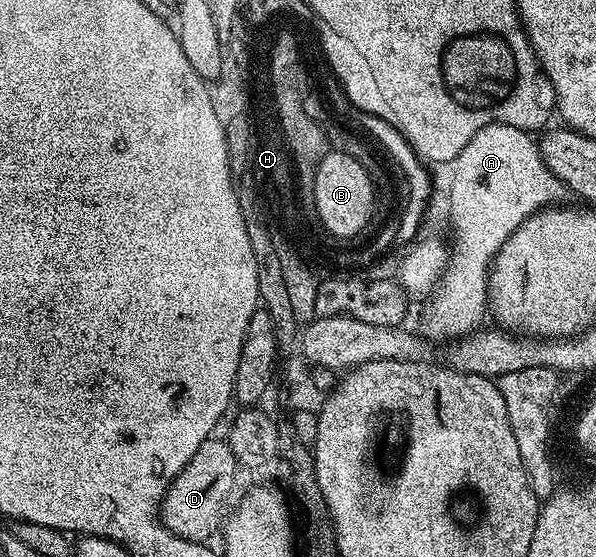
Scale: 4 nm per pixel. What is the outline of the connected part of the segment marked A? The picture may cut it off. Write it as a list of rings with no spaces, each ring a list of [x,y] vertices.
[[[492,123],[479,129],[454,161],[455,186],[452,188],[452,198],[449,202],[451,211],[447,217],[453,225],[455,239],[451,242],[444,273],[434,287],[432,295],[428,296],[426,303],[429,304],[425,307],[425,316],[421,319],[421,327],[419,326],[420,334],[430,341],[455,341],[480,326],[479,321],[488,306],[489,266],[502,247],[503,241],[531,214],[553,202],[566,202],[566,197],[569,197],[568,187],[560,183],[542,161],[538,142],[528,132],[515,129],[506,123]]]

